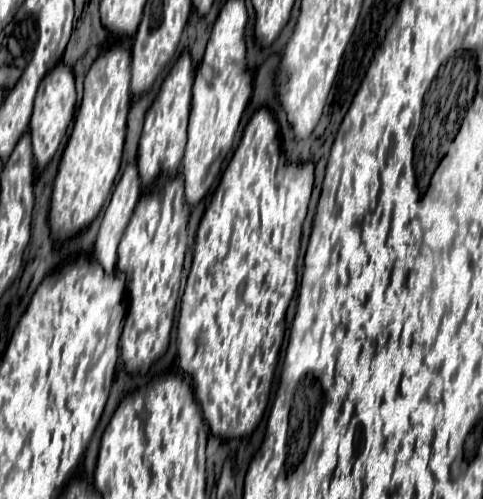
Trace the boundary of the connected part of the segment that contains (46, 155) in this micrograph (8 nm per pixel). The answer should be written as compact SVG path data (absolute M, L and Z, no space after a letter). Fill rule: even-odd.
M59 63L41 81L37 97L35 97L35 109L33 109L29 123L34 160L39 172L47 167L47 163L53 159L55 151L59 149L59 143L61 143L61 139L63 139L63 135L65 135L73 115L75 115L75 103L77 103L75 77L67 65Z

